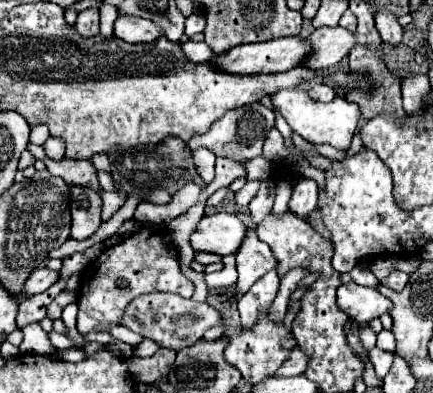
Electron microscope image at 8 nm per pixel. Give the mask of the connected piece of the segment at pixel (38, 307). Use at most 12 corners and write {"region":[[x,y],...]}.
{"region":[[57,281],[47,291],[19,303],[17,327],[47,317],[49,303],[63,291]]}

